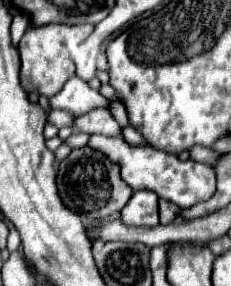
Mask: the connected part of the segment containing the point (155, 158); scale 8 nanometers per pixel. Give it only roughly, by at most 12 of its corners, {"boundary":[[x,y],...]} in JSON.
{"boundary":[[123,138],[89,146],[121,166],[129,186],[191,208],[215,192],[209,164]]}

